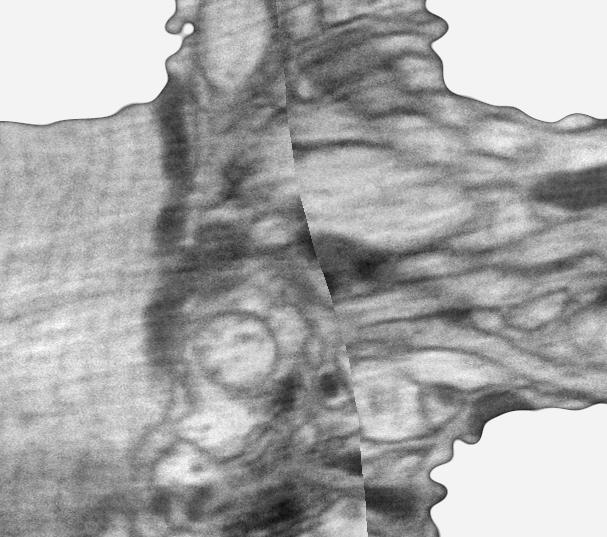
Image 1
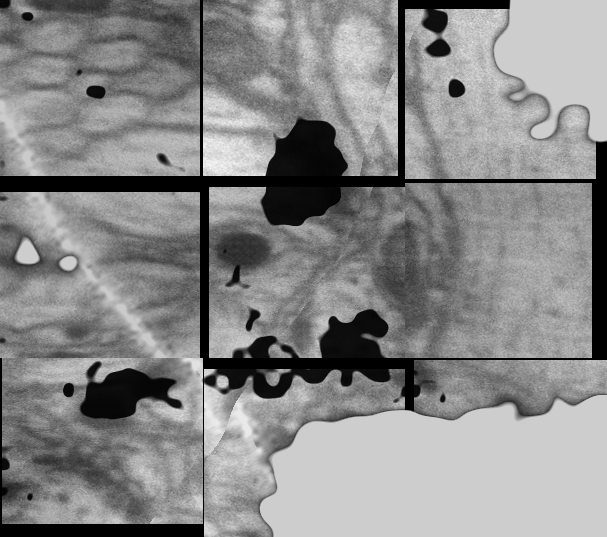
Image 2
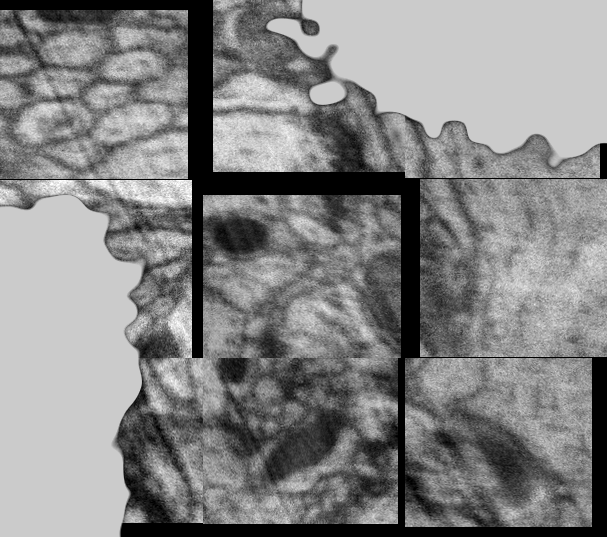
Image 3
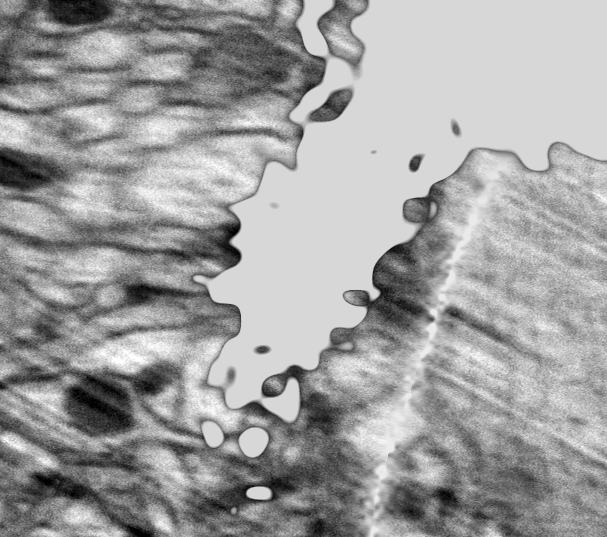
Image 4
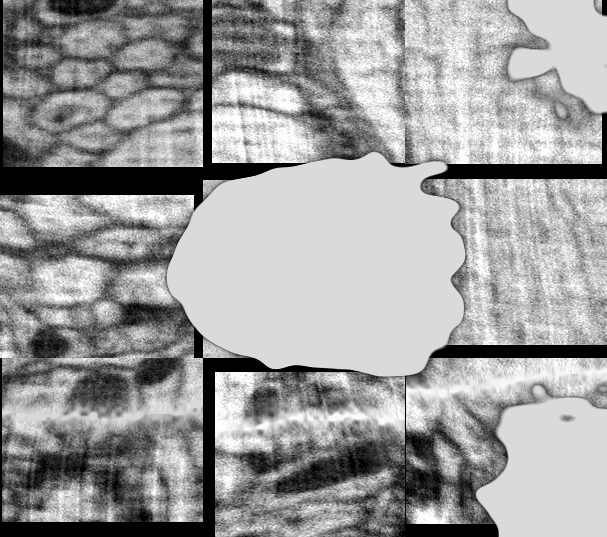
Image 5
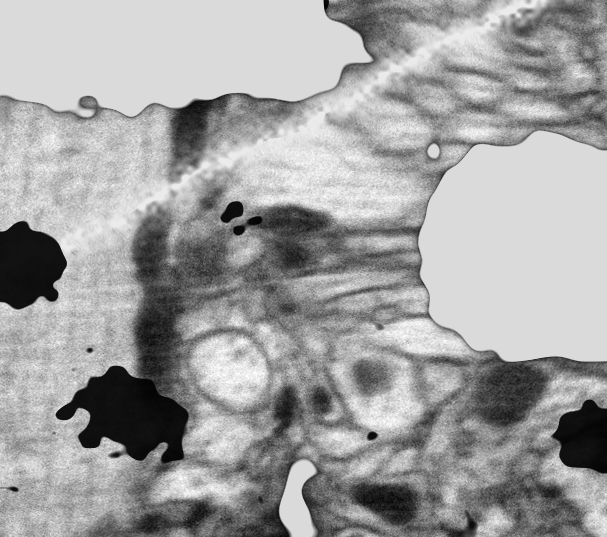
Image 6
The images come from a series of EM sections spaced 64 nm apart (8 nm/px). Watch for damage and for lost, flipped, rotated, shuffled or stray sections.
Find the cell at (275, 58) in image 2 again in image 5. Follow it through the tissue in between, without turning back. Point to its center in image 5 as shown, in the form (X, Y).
(282, 0)

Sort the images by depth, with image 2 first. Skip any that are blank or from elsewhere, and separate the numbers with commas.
2, 3, 5, 4, 1, 6

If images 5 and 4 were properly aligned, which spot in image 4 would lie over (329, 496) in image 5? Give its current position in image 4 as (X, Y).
(288, 506)

